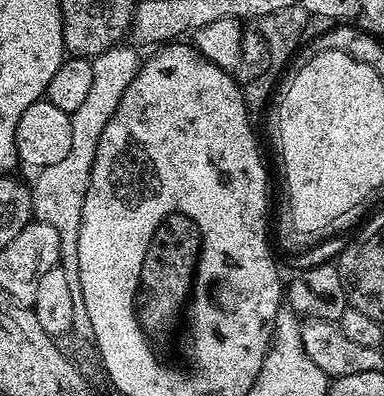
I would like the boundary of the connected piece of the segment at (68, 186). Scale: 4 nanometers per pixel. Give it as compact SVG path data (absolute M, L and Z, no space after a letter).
M119 45L110 47L104 53L93 56L92 85L88 89L80 109L76 109L70 116L72 127L71 149L65 158L54 165L48 165L37 172L38 180L32 183L30 196L34 206L33 218L44 225L52 225L60 237L60 266L64 269L64 277L68 287L75 293L80 292L80 217L84 209L84 197L90 184L90 170L96 153L96 145L104 125L116 111L124 89L132 85L140 66L140 58L133 51L133 46Z

